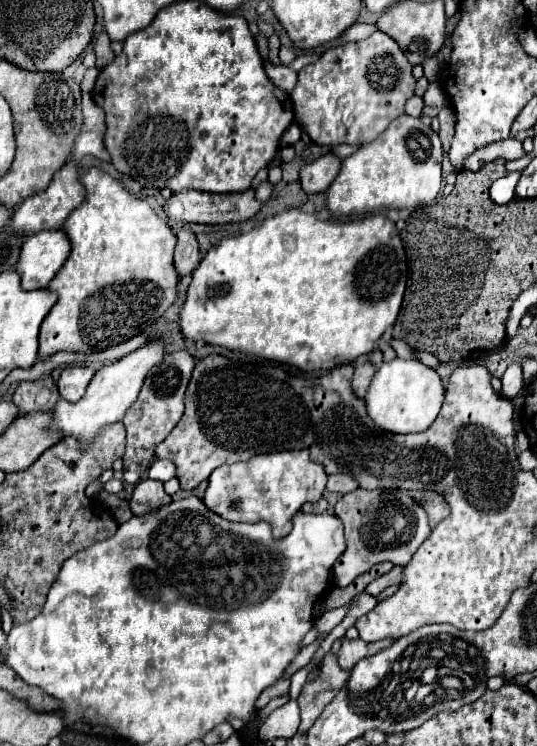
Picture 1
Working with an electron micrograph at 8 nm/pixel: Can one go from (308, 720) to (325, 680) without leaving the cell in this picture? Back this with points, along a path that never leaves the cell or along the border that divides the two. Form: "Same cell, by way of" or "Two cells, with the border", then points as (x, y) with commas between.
Same cell, by way of (306, 702)

